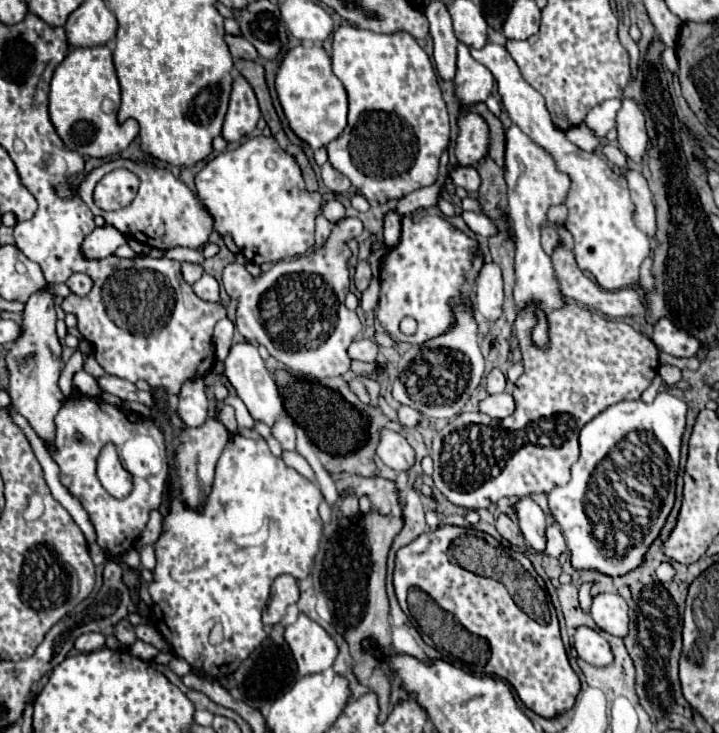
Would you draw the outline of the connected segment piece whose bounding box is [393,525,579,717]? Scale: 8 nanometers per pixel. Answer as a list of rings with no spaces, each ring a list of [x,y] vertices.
[[[443,525],[431,529],[397,551],[393,585],[401,609],[413,620],[408,610],[407,591],[409,587],[421,587],[427,591],[445,611],[453,613],[465,629],[489,641],[491,659],[482,669],[485,674],[507,679],[525,707],[537,715],[557,717],[559,713],[573,707],[579,693],[579,677],[571,669],[563,649],[555,608],[549,602],[551,619],[548,624],[539,625],[515,605],[513,597],[507,593],[501,581],[481,577],[463,569],[461,565],[453,565],[449,561],[447,549],[451,541],[462,534],[459,528],[457,525]]]

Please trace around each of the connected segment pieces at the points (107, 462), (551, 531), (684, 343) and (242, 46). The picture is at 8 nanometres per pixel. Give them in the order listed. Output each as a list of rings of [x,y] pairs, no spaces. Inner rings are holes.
[[[113,445],[103,447],[97,459],[97,477],[101,479],[105,489],[117,499],[123,499],[131,493],[131,475],[123,469]]]
[[[549,525],[547,527],[547,547],[545,547],[545,553],[549,557],[559,557],[565,549],[567,549],[567,545],[565,545],[563,533],[559,531],[557,525]]]
[[[669,317],[659,319],[651,339],[659,351],[673,357],[693,357],[701,349],[701,341],[693,337],[687,329],[677,327]]]
[[[225,33],[225,41],[229,45],[229,51],[231,51],[233,59],[253,59],[253,61],[259,59],[259,53],[255,51],[255,47],[247,39],[243,39],[239,35]]]

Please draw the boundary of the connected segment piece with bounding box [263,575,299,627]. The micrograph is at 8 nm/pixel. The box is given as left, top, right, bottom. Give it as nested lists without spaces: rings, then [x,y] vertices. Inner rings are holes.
[[[279,575],[271,587],[271,599],[267,609],[263,611],[263,623],[267,627],[279,623],[281,617],[285,615],[287,605],[295,603],[297,599],[299,599],[297,581],[291,575]]]

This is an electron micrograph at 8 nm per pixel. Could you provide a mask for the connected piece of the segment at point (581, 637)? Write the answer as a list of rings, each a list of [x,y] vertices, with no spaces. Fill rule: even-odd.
[[[577,627],[573,635],[573,647],[583,661],[597,667],[609,665],[613,659],[609,643],[595,629],[589,629],[589,627]]]

